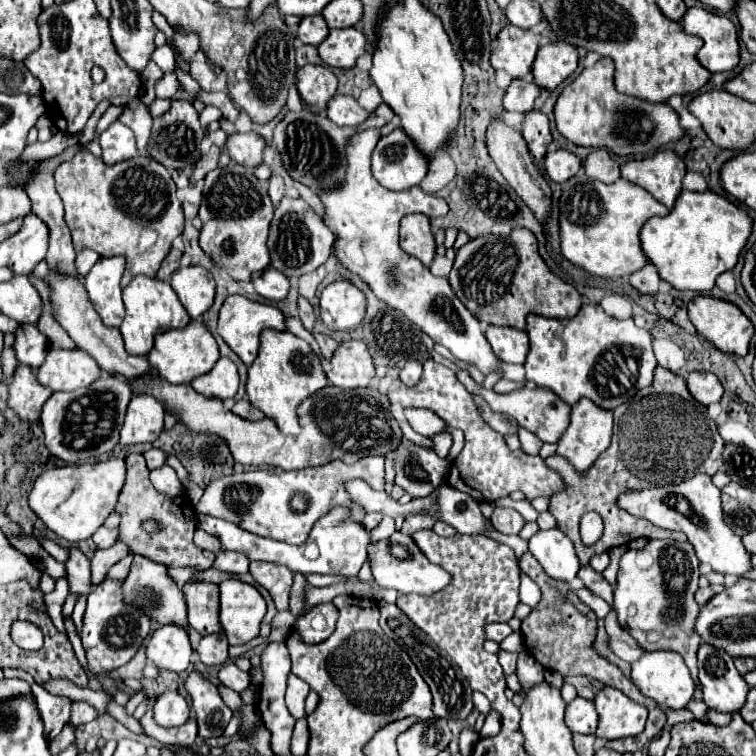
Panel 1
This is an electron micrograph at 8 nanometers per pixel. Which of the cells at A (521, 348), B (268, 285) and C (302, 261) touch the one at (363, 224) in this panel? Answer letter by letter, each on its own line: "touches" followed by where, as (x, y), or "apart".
A: touches (491, 348)
B: apart
C: touches (333, 231)

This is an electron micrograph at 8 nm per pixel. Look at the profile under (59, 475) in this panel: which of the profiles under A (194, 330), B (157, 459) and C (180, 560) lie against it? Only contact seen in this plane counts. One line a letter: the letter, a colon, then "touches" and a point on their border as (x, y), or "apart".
A: apart
B: apart
C: touches (124, 482)

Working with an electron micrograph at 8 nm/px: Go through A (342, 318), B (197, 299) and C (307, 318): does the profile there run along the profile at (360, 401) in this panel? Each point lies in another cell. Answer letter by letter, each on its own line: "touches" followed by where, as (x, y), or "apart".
A: apart
B: apart
C: apart

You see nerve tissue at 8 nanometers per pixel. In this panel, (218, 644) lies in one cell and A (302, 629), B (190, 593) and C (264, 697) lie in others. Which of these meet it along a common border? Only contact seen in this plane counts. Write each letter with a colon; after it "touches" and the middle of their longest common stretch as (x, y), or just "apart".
A: apart
B: touches (212, 633)
C: apart

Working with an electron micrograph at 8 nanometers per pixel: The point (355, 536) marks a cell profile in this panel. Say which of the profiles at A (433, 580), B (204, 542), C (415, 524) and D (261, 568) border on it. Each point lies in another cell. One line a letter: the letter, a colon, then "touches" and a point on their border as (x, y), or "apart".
A: touches (366, 549)
B: touches (213, 536)
C: apart
D: touches (275, 562)

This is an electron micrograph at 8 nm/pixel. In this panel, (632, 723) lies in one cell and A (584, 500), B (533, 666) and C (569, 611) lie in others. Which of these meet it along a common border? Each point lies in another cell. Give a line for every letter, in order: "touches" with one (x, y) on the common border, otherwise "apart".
A: apart
B: apart
C: touches (635, 702)

